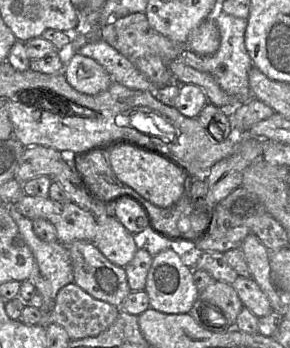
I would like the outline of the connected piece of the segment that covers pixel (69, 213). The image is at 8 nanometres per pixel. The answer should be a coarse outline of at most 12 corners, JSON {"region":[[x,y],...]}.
{"region":[[24,195],[16,209],[48,220],[63,245],[91,241],[95,216],[71,201]]}

